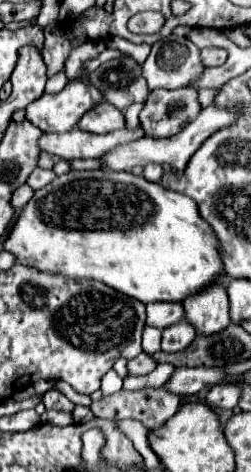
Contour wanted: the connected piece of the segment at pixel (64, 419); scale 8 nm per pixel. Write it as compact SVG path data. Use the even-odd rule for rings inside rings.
M45 411L41 415L41 421L51 421L55 425L69 425L73 423L73 417L71 413L65 413L65 411Z

